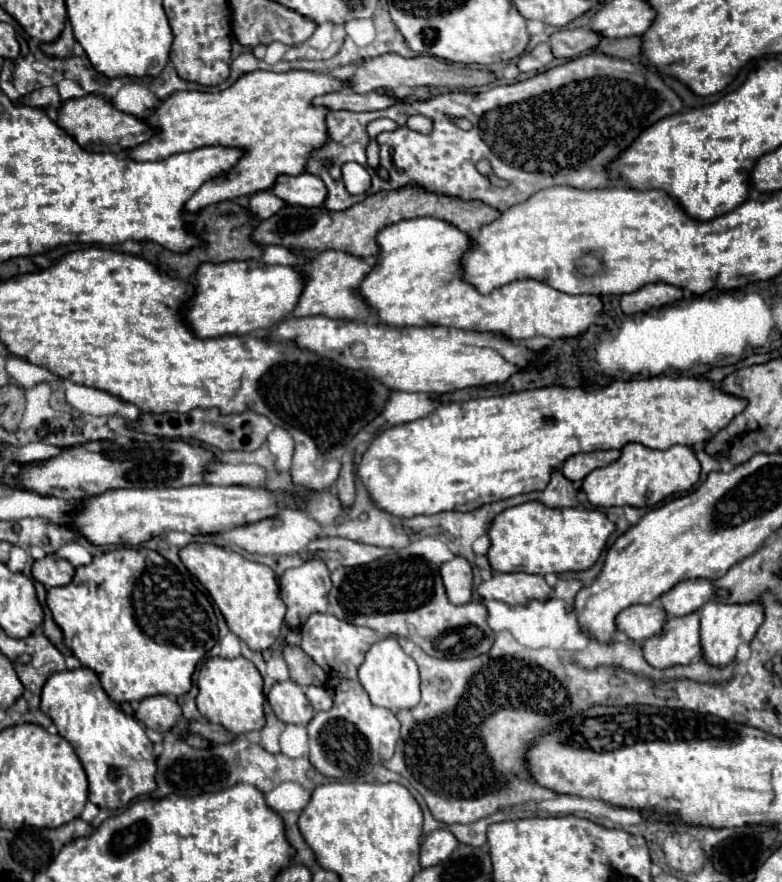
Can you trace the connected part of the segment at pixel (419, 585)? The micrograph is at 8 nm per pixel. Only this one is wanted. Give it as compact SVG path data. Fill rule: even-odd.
M389 554L371 564L355 566L355 568L337 568L331 572L333 588L329 592L329 604L333 606L333 614L341 620L347 620L357 626L369 626L383 636L403 636L413 640L423 652L435 658L471 658L487 652L493 644L495 632L487 626L487 610L481 602L467 602L463 606L455 606L447 600L445 588L439 576L439 566L427 562L419 556L399 556Z

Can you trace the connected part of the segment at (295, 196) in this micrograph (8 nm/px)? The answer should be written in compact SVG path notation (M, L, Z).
M309 172L299 176L279 176L271 192L287 204L299 204L305 208L323 206L327 200L327 188L323 180Z

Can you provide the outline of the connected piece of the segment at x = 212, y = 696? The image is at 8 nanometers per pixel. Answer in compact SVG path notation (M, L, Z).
M243 656L227 660L227 658L209 658L203 662L203 666L199 668L199 676L197 676L197 708L201 712L203 718L211 720L211 724L219 724L223 728L227 728L233 734L245 734L251 730L261 730L265 724L265 716L263 716L263 678L257 672L257 668Z

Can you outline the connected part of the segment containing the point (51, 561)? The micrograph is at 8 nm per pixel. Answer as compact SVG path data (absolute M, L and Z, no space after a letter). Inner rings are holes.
M47 554L45 558L33 562L33 578L49 588L69 584L73 574L75 568L67 560L59 558L57 554Z

